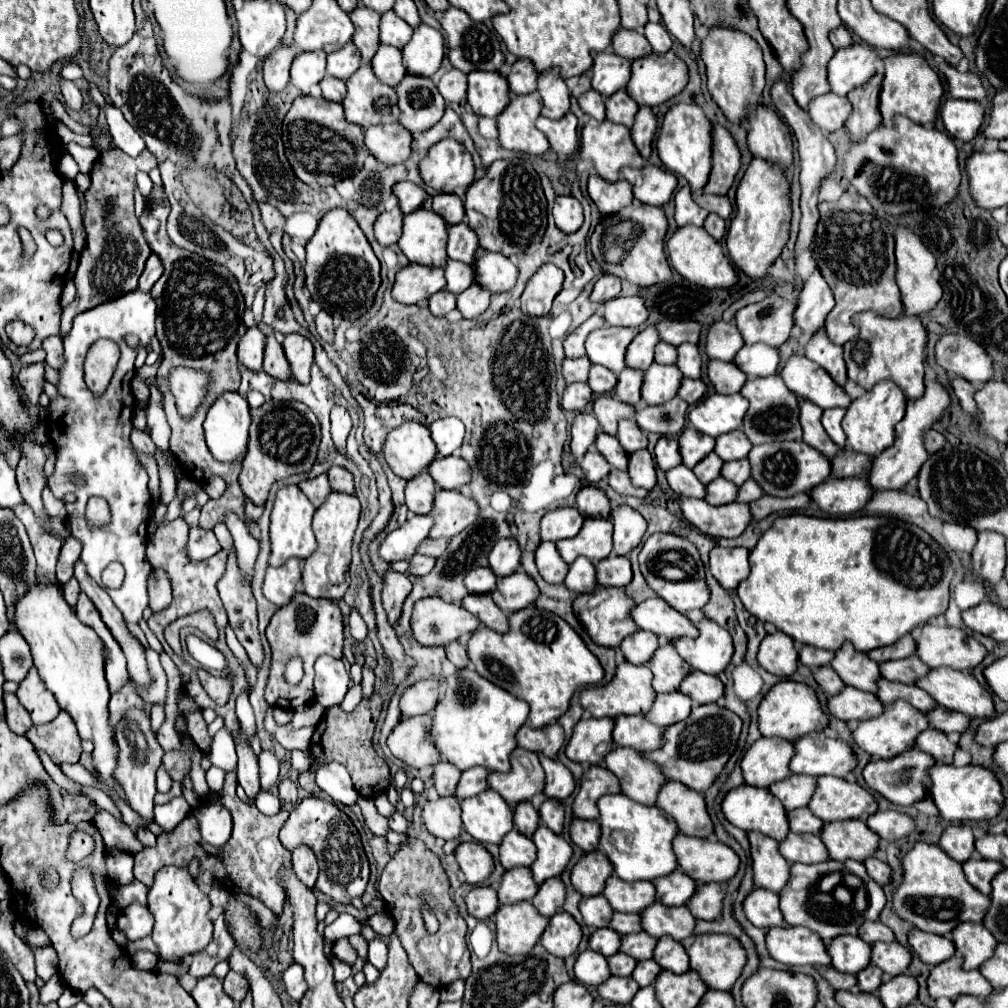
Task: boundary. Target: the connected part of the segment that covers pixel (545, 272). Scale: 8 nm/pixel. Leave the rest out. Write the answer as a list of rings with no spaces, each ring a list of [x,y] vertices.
[[[544,264],[526,284],[520,298],[522,312],[528,316],[546,316],[550,312],[552,300],[562,290],[564,272],[554,264]]]

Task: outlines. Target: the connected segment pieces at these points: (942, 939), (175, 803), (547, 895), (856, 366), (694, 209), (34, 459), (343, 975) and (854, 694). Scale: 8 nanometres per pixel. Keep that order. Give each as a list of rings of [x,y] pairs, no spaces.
[[[912,928],[908,932],[908,942],[910,942],[912,950],[920,956],[920,960],[930,966],[936,966],[936,964],[948,960],[956,952],[952,940],[948,940],[946,936],[922,932],[918,928]]]
[[[178,796],[168,804],[154,808],[154,822],[160,824],[166,832],[172,832],[188,816],[188,812],[190,812],[188,802],[182,796]]]
[[[550,878],[546,880],[540,888],[538,894],[532,898],[532,904],[542,916],[552,918],[558,910],[562,910],[562,904],[566,900],[566,888],[560,878]]]
[[[860,312],[854,316],[854,326],[860,334],[844,344],[844,362],[848,366],[848,378],[870,390],[880,380],[896,382],[908,400],[924,394],[924,346],[926,328],[918,316],[882,318],[876,312]]]
[[[684,186],[678,190],[676,198],[676,224],[678,226],[686,226],[686,224],[694,224],[694,226],[702,226],[706,216],[710,214],[708,210],[700,208],[694,200],[692,200],[692,194],[690,194],[690,186]]]
[[[28,438],[24,442],[24,456],[16,468],[16,476],[18,476],[18,486],[20,492],[26,500],[26,504],[34,510],[34,514],[38,516],[40,526],[44,526],[42,516],[46,516],[44,504],[42,504],[42,488],[46,486],[46,476],[44,476],[44,462],[46,462],[46,454],[44,450],[34,444],[32,438]]]
[[[332,958],[330,962],[332,962],[332,966],[334,966],[334,980],[336,980],[336,982],[344,982],[344,980],[352,974],[352,970],[350,970],[348,964],[344,964],[344,962],[336,960],[336,958]]]
[[[846,686],[840,694],[828,698],[828,710],[832,716],[848,720],[870,720],[884,712],[884,704],[876,700],[876,694]]]

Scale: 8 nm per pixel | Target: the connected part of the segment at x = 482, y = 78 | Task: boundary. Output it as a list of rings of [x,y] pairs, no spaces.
[[[498,72],[468,74],[468,104],[478,116],[496,118],[510,102],[508,80]]]

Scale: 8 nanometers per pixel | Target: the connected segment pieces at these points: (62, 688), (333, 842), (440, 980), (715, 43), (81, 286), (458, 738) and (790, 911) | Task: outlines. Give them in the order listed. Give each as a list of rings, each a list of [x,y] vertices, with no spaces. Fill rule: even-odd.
[[[40,580],[16,602],[14,626],[30,644],[34,666],[46,688],[56,696],[60,708],[72,716],[80,736],[94,742],[94,768],[98,778],[110,790],[118,792],[120,788],[114,778],[118,746],[112,740],[112,730],[108,726],[110,692],[104,676],[104,656],[108,656],[108,650],[100,644],[100,636],[78,620],[74,608],[68,606],[56,584]]]
[[[304,798],[300,800],[294,810],[290,812],[290,818],[280,830],[282,844],[292,850],[298,844],[306,844],[316,852],[320,874],[318,874],[318,890],[324,892],[332,902],[336,904],[348,904],[356,896],[362,896],[368,884],[370,876],[370,864],[364,852],[364,846],[360,842],[360,834],[356,828],[352,828],[352,820],[342,814],[332,802],[322,798]]]
[[[410,838],[410,842],[392,856],[392,860],[386,864],[380,876],[378,890],[386,902],[388,914],[396,922],[396,934],[402,942],[402,948],[406,950],[408,960],[414,966],[420,980],[424,980],[432,988],[446,988],[452,982],[466,980],[470,976],[470,970],[472,970],[470,952],[464,940],[466,922],[460,916],[458,906],[450,896],[450,882],[442,868],[440,858],[434,852],[430,852],[424,846],[424,842]],[[422,900],[426,900],[428,904],[434,904],[432,910],[440,922],[440,928],[436,934],[428,934],[424,926],[424,920],[420,914]]]
[[[712,26],[700,44],[700,58],[706,64],[708,92],[712,94],[712,100],[724,110],[728,120],[742,122],[748,108],[760,102],[764,90],[764,60],[758,42],[736,28]]]
[[[112,148],[108,152],[102,152],[94,162],[90,170],[92,186],[84,192],[86,198],[84,228],[88,234],[88,246],[82,250],[80,264],[74,274],[76,298],[62,310],[60,336],[66,336],[70,332],[76,314],[90,310],[98,304],[104,304],[108,300],[116,300],[120,296],[120,280],[122,280],[122,296],[138,288],[138,278],[152,250],[144,240],[138,218],[134,214],[134,184],[136,184],[136,172],[140,170],[150,172],[152,168],[156,168],[156,158],[148,150],[132,158],[118,148]],[[108,206],[112,206],[112,214],[114,214],[112,228],[104,226],[104,216],[108,212]]]
[[[462,668],[446,680],[442,700],[434,708],[432,738],[440,756],[460,770],[484,766],[496,772],[510,770],[510,754],[516,748],[516,732],[528,720],[528,704],[510,692],[484,680],[476,670]]]
[[[828,860],[822,864],[792,864],[792,876],[788,880],[788,884],[784,886],[784,890],[780,892],[780,910],[784,914],[784,920],[790,926],[806,926],[812,932],[820,934],[820,938],[828,944],[828,940],[842,936],[842,934],[858,934],[858,928],[864,920],[876,920],[882,912],[886,904],[886,896],[882,892],[882,888],[866,876],[866,868],[862,862],[856,860],[848,860],[848,862],[836,862],[836,860]],[[830,872],[850,872],[854,876],[858,876],[864,884],[862,884],[862,892],[854,894],[852,904],[844,906],[844,904],[810,904],[810,888],[814,884],[818,884],[822,880],[822,876],[830,874]]]

